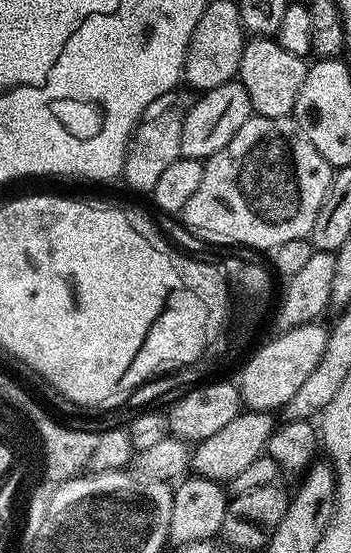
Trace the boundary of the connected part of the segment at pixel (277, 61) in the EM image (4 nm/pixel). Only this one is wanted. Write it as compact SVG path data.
M274 37L256 38L248 41L243 47L241 64L237 81L249 92L252 111L261 118L286 118L294 111L297 104L297 92L301 92L301 84L305 84L308 63L304 59L293 56L293 52L285 52L281 44Z

